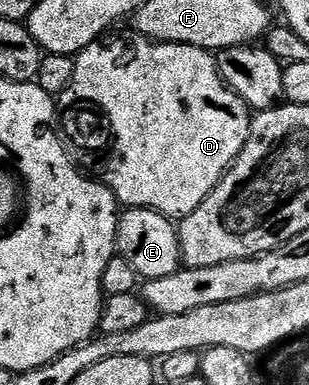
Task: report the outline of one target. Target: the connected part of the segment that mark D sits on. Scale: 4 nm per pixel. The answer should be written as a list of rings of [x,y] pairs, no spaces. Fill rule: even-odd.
[[[134,31],[128,33],[128,37],[104,36],[79,52],[75,57],[73,83],[69,83],[67,90],[57,98],[57,121],[75,164],[90,171],[111,189],[120,206],[128,209],[152,209],[166,217],[182,219],[197,211],[197,207],[201,207],[204,199],[215,190],[217,183],[226,175],[237,155],[241,155],[251,134],[253,111],[223,82],[216,58],[208,50],[198,49],[192,45],[164,45],[150,41],[148,37],[140,37]]]

